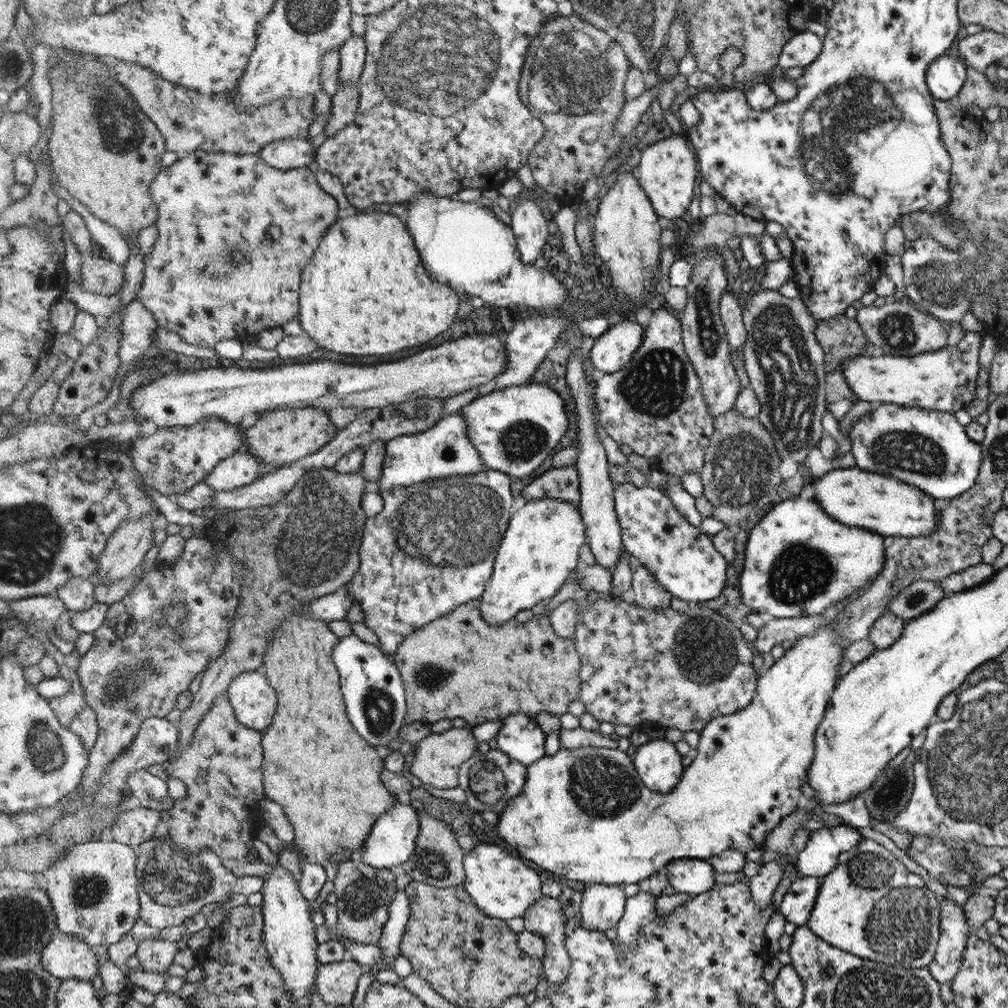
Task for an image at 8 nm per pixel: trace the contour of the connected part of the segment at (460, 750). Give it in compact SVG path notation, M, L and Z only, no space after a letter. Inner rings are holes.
M452 727L443 733L431 733L419 742L418 751L410 767L411 774L414 774L423 783L430 784L437 789L456 788L459 785L459 772L462 768L462 762L466 763L471 756L479 754L478 744L474 732L466 727Z

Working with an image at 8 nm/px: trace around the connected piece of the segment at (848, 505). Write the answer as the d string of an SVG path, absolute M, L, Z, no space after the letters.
M850 467L832 469L822 476L813 475L810 484L814 487L814 499L842 524L866 528L884 537L931 535L938 527L939 512L932 503L936 498L898 477Z

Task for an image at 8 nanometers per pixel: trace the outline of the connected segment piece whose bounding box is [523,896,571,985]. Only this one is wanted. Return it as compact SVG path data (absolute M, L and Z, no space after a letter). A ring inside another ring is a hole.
M542 896L524 913L525 931L536 934L545 942L545 954L543 959L543 969L549 985L561 984L569 978L571 960L567 951L565 941L566 915L563 913L558 897Z

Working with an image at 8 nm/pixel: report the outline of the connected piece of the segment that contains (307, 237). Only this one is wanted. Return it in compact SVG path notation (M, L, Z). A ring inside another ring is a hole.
M198 151L185 154L176 164L165 167L162 174L153 182L152 192L160 209L160 218L157 222L160 235L154 250L146 255L147 271L138 298L150 312L156 314L160 328L168 328L180 334L190 344L211 349L222 340L244 339L247 334L254 336L265 329L282 328L284 324L299 319L299 288L303 268L312 258L327 230L340 217L336 199L318 185L315 174L308 167L277 169L267 165L258 154L238 155L230 152Z

